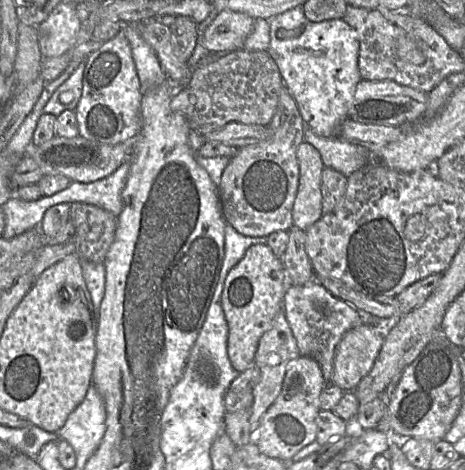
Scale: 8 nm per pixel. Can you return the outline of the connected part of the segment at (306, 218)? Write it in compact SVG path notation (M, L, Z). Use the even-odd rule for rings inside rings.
M303 141L297 149L299 185L293 205L293 224L306 230L322 214L321 178L324 164L319 151Z

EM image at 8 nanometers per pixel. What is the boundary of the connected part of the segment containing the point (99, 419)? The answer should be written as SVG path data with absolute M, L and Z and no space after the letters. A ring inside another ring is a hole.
M91 383L91 385L90 385L89 388L88 388L88 391L87 391L87 393L86 393L86 396L85 396L84 400L83 400L83 401L76 407L76 409L68 416L68 418L67 418L67 420L66 420L66 423L65 423L64 426L58 431L58 436L59 436L59 438L62 438L62 439L64 439L64 440L66 440L66 439L71 439L71 441L72 441L73 444L75 445L77 451L78 451L78 452L81 452L81 451L82 451L82 448L85 448L85 445L86 445L86 443L87 443L87 439L88 439L88 437L89 437L89 435L90 435L91 430L95 430L95 433L100 433L100 430L102 431L102 437L101 437L101 439L100 439L100 443L101 443L101 440L102 440L102 438L103 438L103 436L104 436L105 429L106 429L105 421L106 421L106 409L105 409L104 401L103 401L101 395L99 394L97 388Z

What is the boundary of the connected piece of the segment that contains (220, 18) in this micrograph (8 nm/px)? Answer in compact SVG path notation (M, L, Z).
M220 11L202 34L201 46L211 54L224 54L243 48L253 25L254 18L245 13Z

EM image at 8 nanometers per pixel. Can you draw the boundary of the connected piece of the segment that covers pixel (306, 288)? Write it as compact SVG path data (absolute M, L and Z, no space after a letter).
M316 280L304 285L288 284L284 296L284 311L297 341L300 356L316 360L321 367L325 386L330 384L336 346L348 330L363 323L361 313L347 302L333 296Z

